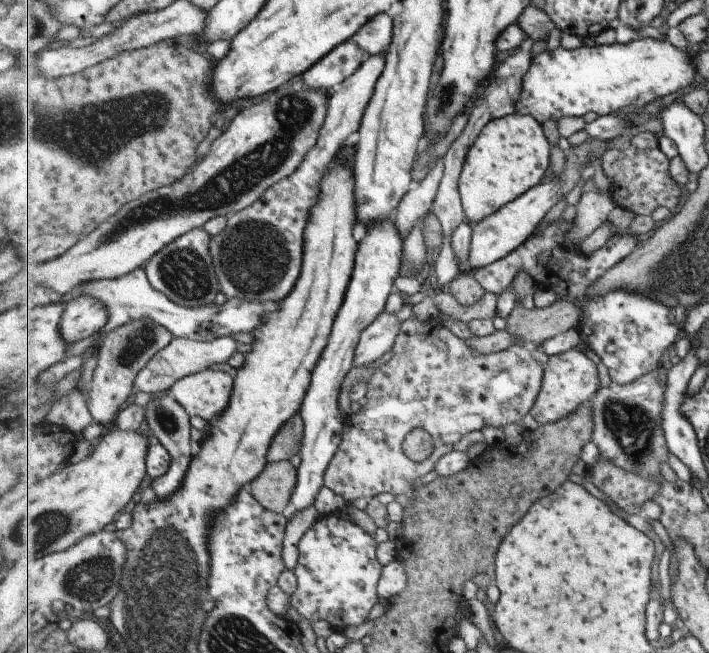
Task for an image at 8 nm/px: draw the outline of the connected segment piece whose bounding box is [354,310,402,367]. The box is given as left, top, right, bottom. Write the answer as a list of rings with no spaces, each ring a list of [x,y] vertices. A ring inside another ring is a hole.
[[[381,313],[375,322],[368,326],[362,334],[354,358],[354,366],[362,367],[377,362],[389,350],[393,350],[402,322],[397,320],[397,313]]]

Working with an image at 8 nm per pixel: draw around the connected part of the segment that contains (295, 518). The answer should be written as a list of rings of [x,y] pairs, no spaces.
[[[311,505],[308,509],[289,513],[288,525],[284,536],[284,561],[286,568],[295,570],[299,560],[298,544],[305,533],[320,519],[317,508]]]

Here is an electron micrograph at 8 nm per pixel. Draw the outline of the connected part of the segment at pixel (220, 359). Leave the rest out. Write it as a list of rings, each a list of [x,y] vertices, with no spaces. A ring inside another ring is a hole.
[[[175,336],[171,344],[157,353],[153,360],[149,361],[149,364],[137,375],[136,387],[139,391],[152,395],[155,392],[170,391],[182,378],[209,369],[209,366],[227,363],[235,353],[237,353],[237,340],[233,340],[230,336],[219,337],[214,341],[194,341]]]

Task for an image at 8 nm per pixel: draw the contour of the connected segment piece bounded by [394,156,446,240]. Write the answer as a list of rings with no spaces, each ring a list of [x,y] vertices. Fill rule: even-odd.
[[[443,156],[439,157],[427,178],[411,186],[409,192],[401,198],[394,214],[394,220],[403,240],[417,220],[431,212],[431,206],[434,204],[445,174],[446,166],[443,160]]]

